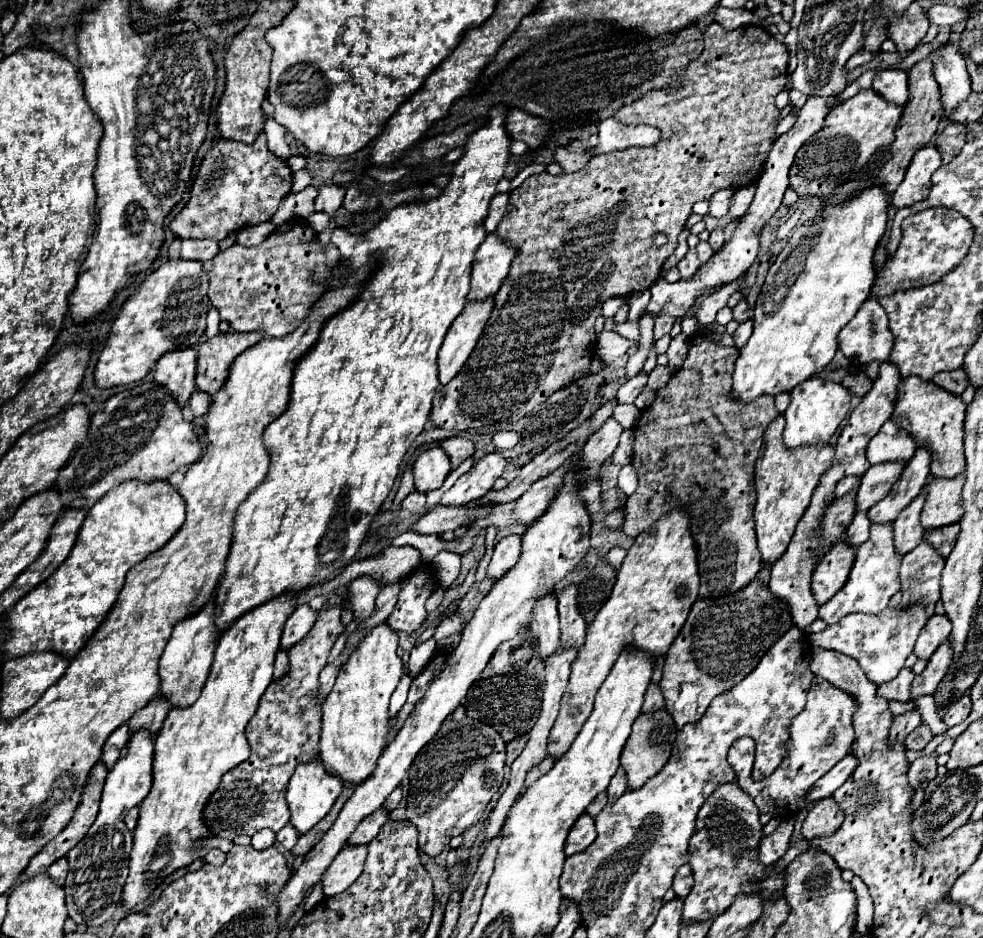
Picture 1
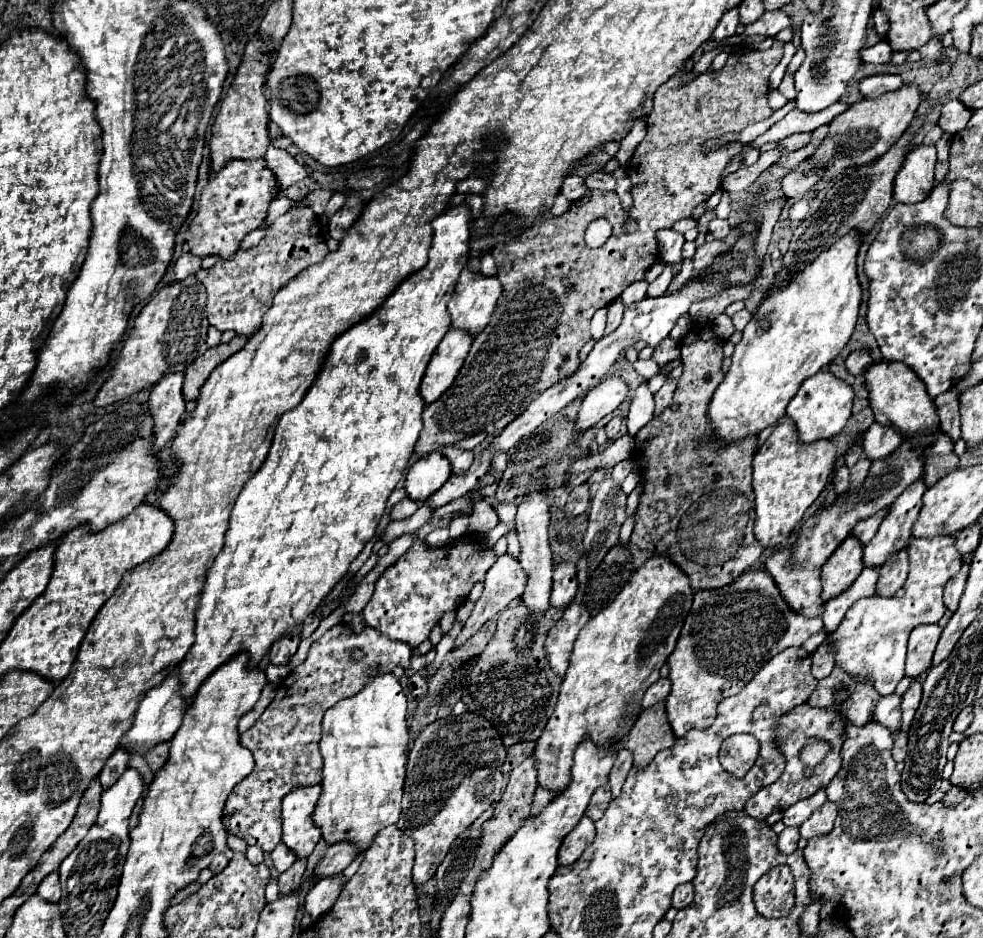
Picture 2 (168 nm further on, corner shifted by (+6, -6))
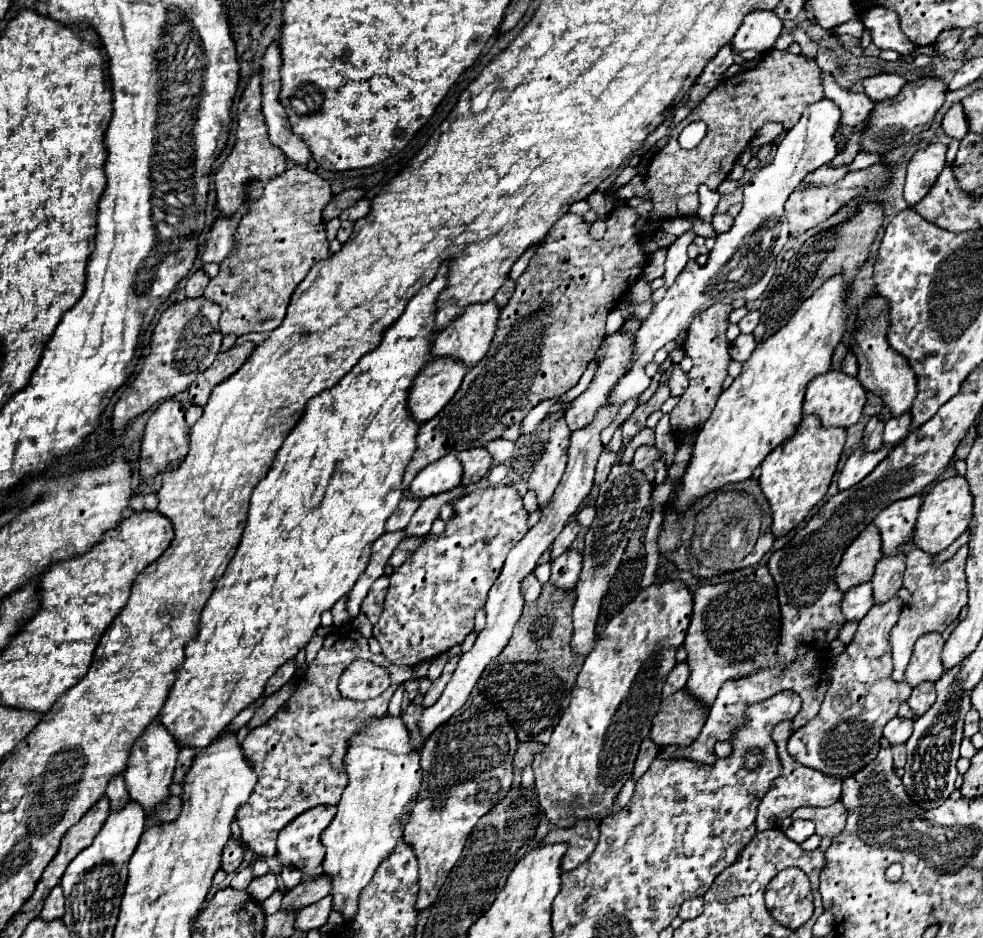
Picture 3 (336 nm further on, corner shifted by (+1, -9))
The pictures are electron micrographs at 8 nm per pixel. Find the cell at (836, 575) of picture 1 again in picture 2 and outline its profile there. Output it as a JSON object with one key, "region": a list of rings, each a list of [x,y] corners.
{"region":[[[847,536],[841,546],[829,556],[821,568],[821,600],[827,602],[845,592],[863,570],[863,546],[853,536]]]}

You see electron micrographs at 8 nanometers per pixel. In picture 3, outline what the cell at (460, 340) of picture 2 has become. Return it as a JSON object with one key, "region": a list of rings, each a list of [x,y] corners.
{"region":[[[430,361],[412,381],[408,393],[408,409],[420,425],[436,417],[458,391],[466,369],[448,365],[448,361]]]}

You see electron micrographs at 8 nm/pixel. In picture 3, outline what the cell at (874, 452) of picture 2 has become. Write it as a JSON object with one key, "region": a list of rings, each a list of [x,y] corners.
{"region":[[[902,413],[900,417],[892,417],[884,427],[884,441],[894,445],[894,443],[902,441],[902,437],[908,433],[908,429],[910,429],[910,413]]]}

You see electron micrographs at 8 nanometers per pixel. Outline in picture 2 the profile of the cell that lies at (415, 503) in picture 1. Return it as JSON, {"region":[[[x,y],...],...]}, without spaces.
{"region":[[[403,498],[401,502],[397,502],[391,510],[391,518],[393,520],[403,520],[403,518],[409,518],[415,510],[419,508],[419,502],[411,500],[411,498]]]}

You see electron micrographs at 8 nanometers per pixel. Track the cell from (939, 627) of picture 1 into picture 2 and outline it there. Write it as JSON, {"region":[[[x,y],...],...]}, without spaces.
{"region":[[[923,624],[911,632],[905,664],[905,674],[909,678],[923,678],[923,674],[931,668],[933,650],[937,646],[941,630],[943,628],[939,624]]]}

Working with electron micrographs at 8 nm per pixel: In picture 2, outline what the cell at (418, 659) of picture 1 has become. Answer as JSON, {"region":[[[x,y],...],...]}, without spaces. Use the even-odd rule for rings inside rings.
{"region":[[[337,624],[331,630],[327,630],[317,642],[313,642],[305,662],[295,666],[293,672],[283,680],[283,684],[289,686],[285,690],[287,694],[281,698],[275,698],[265,708],[265,712],[259,716],[259,720],[247,732],[241,734],[241,744],[245,748],[253,748],[255,768],[247,778],[243,778],[243,782],[239,782],[233,788],[233,792],[225,800],[223,826],[227,828],[227,832],[243,838],[249,846],[255,844],[255,846],[261,846],[265,852],[271,852],[281,842],[281,800],[283,800],[283,796],[287,792],[291,792],[291,788],[295,788],[295,786],[311,786],[311,784],[321,782],[323,762],[319,758],[319,738],[321,738],[323,712],[331,704],[339,702],[339,698],[347,698],[347,696],[355,694],[355,690],[359,690],[359,686],[363,686],[363,674],[367,674],[367,664],[371,666],[371,662],[385,662],[383,666],[387,666],[387,670],[393,670],[395,666],[409,668],[411,656],[413,656],[413,648],[409,644],[385,638],[383,634],[379,634],[377,630],[373,630],[369,626],[361,634],[355,634],[349,626]],[[353,648],[361,648],[365,652],[365,658],[359,662],[351,662],[349,652]]]}

